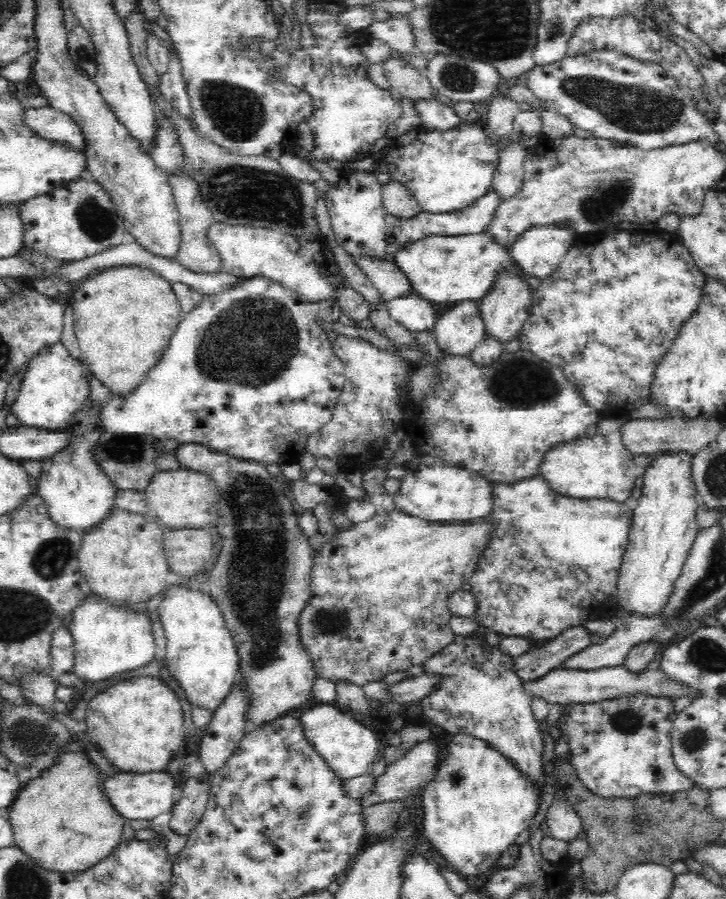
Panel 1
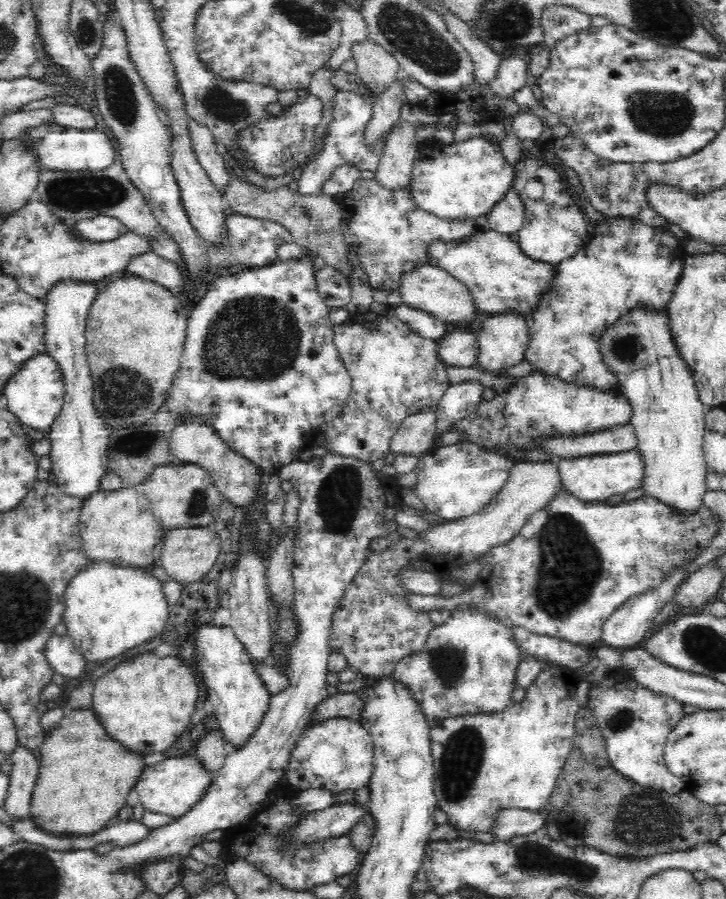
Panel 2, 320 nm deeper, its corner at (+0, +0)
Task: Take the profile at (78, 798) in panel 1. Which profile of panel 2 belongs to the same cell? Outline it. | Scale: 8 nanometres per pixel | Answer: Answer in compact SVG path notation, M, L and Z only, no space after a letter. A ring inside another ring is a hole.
M90 709L71 710L56 728L45 734L40 748L38 778L29 800L29 818L38 830L52 836L91 837L113 823L120 810L128 805L126 799L145 767L144 758L126 752L108 737Z

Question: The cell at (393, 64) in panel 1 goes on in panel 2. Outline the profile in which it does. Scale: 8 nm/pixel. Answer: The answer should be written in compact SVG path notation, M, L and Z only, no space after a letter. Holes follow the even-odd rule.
M368 38L354 44L350 67L372 93L384 90L395 81L399 64L393 54Z

